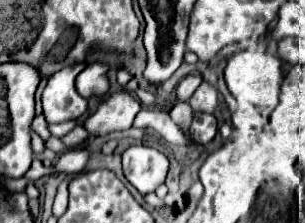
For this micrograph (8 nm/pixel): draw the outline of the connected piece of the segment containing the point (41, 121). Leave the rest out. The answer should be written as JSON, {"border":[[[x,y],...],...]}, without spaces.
{"border":[[[43,114],[36,115],[32,121],[32,130],[39,134],[44,141],[47,141],[51,137],[51,133],[48,130],[48,123],[45,120]]]}

